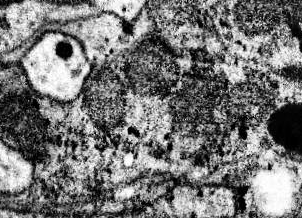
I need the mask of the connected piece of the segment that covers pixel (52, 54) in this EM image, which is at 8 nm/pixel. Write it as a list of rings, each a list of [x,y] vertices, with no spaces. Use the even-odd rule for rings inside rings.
[[[44,33],[34,45],[32,49],[24,55],[24,59],[20,61],[30,87],[44,97],[50,97],[58,103],[70,103],[78,97],[78,93],[84,87],[86,77],[92,71],[92,65],[86,61],[82,45],[76,39],[68,39],[62,33]]]

